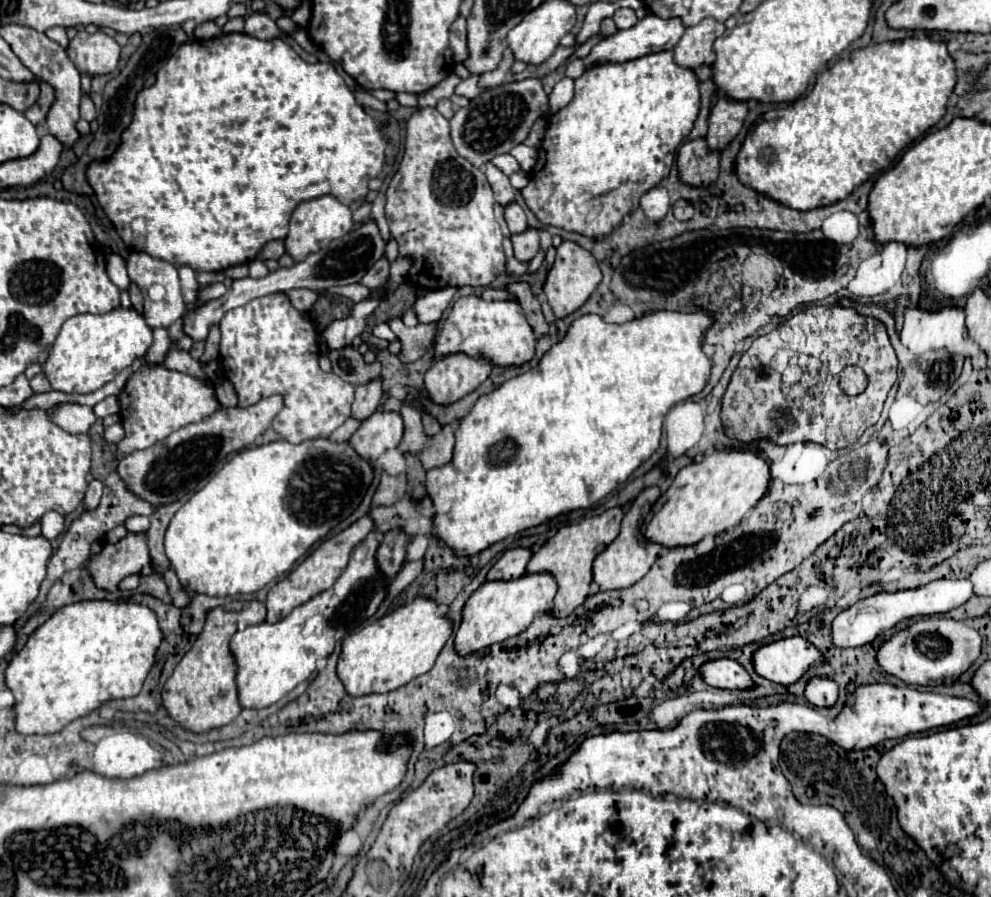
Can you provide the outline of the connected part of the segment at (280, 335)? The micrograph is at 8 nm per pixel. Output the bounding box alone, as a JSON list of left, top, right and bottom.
[219,293,355,443]

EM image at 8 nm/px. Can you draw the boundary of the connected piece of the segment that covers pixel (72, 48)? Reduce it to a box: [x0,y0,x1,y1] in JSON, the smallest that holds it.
[67,31,121,75]

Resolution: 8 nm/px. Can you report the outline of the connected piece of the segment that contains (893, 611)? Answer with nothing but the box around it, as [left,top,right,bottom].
[831,579,973,647]

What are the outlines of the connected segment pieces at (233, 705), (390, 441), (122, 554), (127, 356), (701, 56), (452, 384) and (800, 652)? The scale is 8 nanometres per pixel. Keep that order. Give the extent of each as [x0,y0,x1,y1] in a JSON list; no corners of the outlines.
[[163,601,259,733],[349,411,405,461],[87,533,149,591],[43,307,153,393],[673,17,725,69],[425,353,493,403],[753,637,823,685]]

